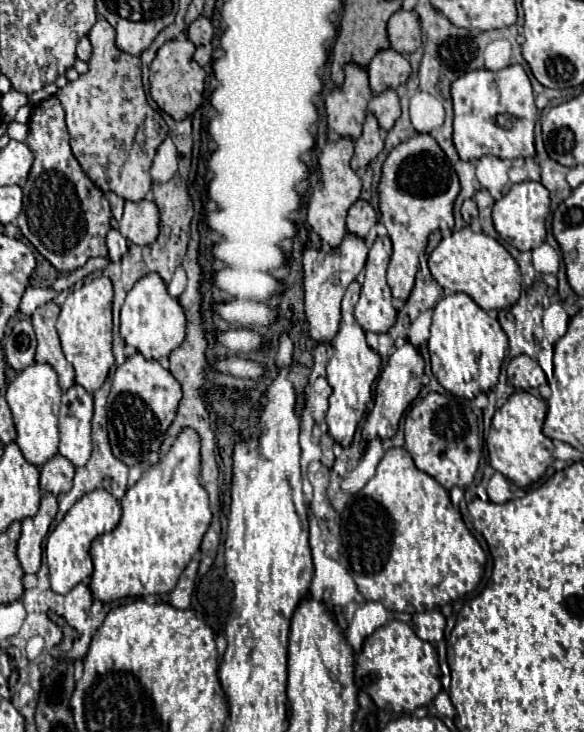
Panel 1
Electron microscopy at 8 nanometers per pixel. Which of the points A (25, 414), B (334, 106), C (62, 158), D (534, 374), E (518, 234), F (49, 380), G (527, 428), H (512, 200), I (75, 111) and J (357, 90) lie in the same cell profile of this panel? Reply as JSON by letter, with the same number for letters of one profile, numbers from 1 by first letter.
{"A":1,"B":2,"C":3,"D":4,"E":5,"F":1,"G":6,"H":5,"I":7,"J":2}

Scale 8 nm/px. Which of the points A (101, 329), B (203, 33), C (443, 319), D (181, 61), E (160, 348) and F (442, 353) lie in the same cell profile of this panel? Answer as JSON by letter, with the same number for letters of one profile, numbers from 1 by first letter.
{"A":1,"B":2,"C":3,"D":4,"E":5,"F":3}

